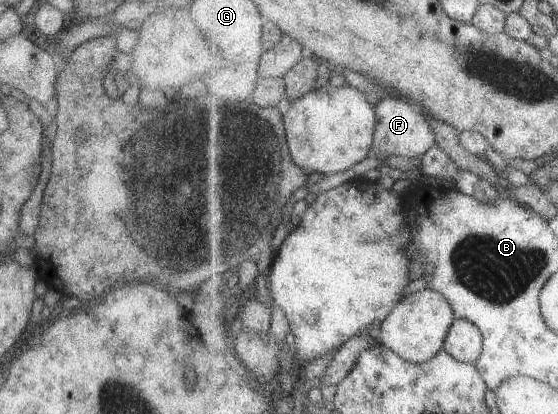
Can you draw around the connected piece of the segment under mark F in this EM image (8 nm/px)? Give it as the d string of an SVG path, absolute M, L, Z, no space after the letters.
M389 95L376 105L375 110L377 111L377 126L372 148L373 155L384 157L404 155L419 160L436 145L437 135L432 119L428 119L424 113L406 100Z

